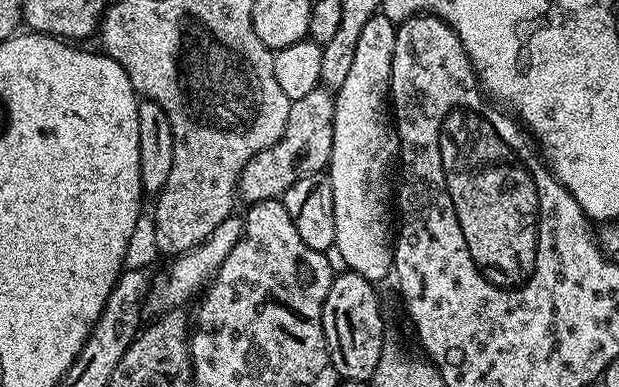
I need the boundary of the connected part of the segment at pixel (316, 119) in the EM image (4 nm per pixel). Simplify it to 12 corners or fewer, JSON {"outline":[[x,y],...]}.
{"outline":[[333,91],[294,100],[284,135],[242,168],[239,197],[280,198],[332,160]]}

